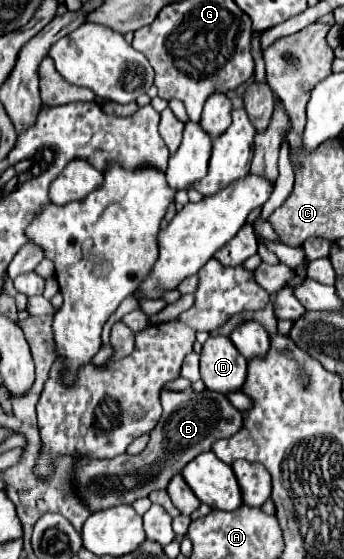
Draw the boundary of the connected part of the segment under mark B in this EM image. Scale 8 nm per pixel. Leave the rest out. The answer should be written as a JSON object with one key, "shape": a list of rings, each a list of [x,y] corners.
{"shape":[[[162,392],[162,416],[156,428],[150,432],[150,442],[138,456],[120,454],[112,460],[88,460],[78,458],[78,494],[90,510],[104,510],[118,504],[132,504],[138,498],[146,498],[154,490],[168,486],[170,478],[180,474],[182,468],[198,454],[208,452],[220,438],[228,438],[242,428],[242,416],[218,392]]]}

